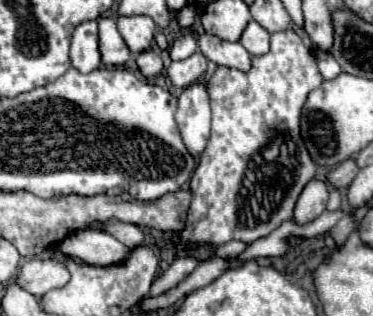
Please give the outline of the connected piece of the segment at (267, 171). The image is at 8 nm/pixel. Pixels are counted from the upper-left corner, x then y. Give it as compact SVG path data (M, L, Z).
M294 29L272 33L270 51L266 55L254 57L252 69L248 73L218 67L208 83L212 105L212 137L190 181L194 199L188 211L186 229L180 233L180 247L196 243L224 245L232 239L252 243L260 237L266 237L282 221L294 217L298 195L316 173L316 165L300 137L300 111L306 95L322 83L322 75L316 67L312 49Z

